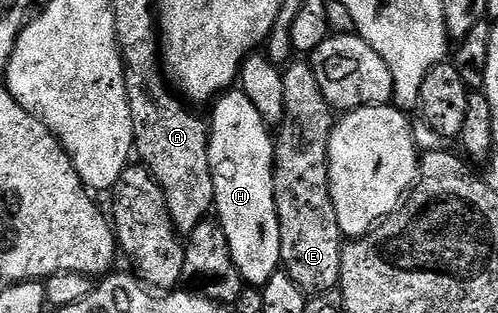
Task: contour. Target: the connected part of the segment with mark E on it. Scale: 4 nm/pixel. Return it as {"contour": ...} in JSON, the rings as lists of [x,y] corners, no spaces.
{"contour":[[[292,61],[283,71],[285,117],[275,140],[275,200],[281,225],[281,267],[305,293],[326,293],[339,285],[345,237],[337,225],[329,181],[329,137],[337,112],[325,101],[310,62]]]}

